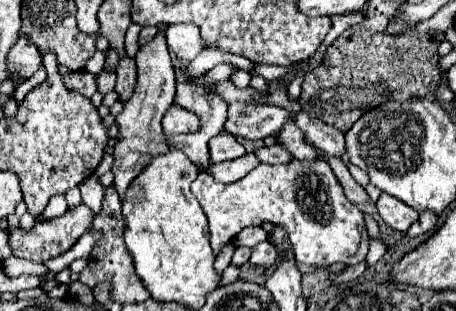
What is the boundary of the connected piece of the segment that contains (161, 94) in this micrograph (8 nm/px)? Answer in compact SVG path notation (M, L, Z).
M158 23L156 25L158 35L144 47L138 49L136 53L136 65L138 65L138 83L136 83L136 91L132 95L132 99L126 101L122 113L116 117L116 123L120 127L120 143L114 145L114 165L112 165L112 173L114 173L114 187L120 193L120 199L124 199L124 193L130 185L130 181L136 177L136 173L140 173L150 157L160 155L170 151L170 145L166 141L166 133L162 133L160 127L160 119L166 113L166 109L174 103L172 97L176 95L176 73L172 67L172 57L166 45L166 23Z

